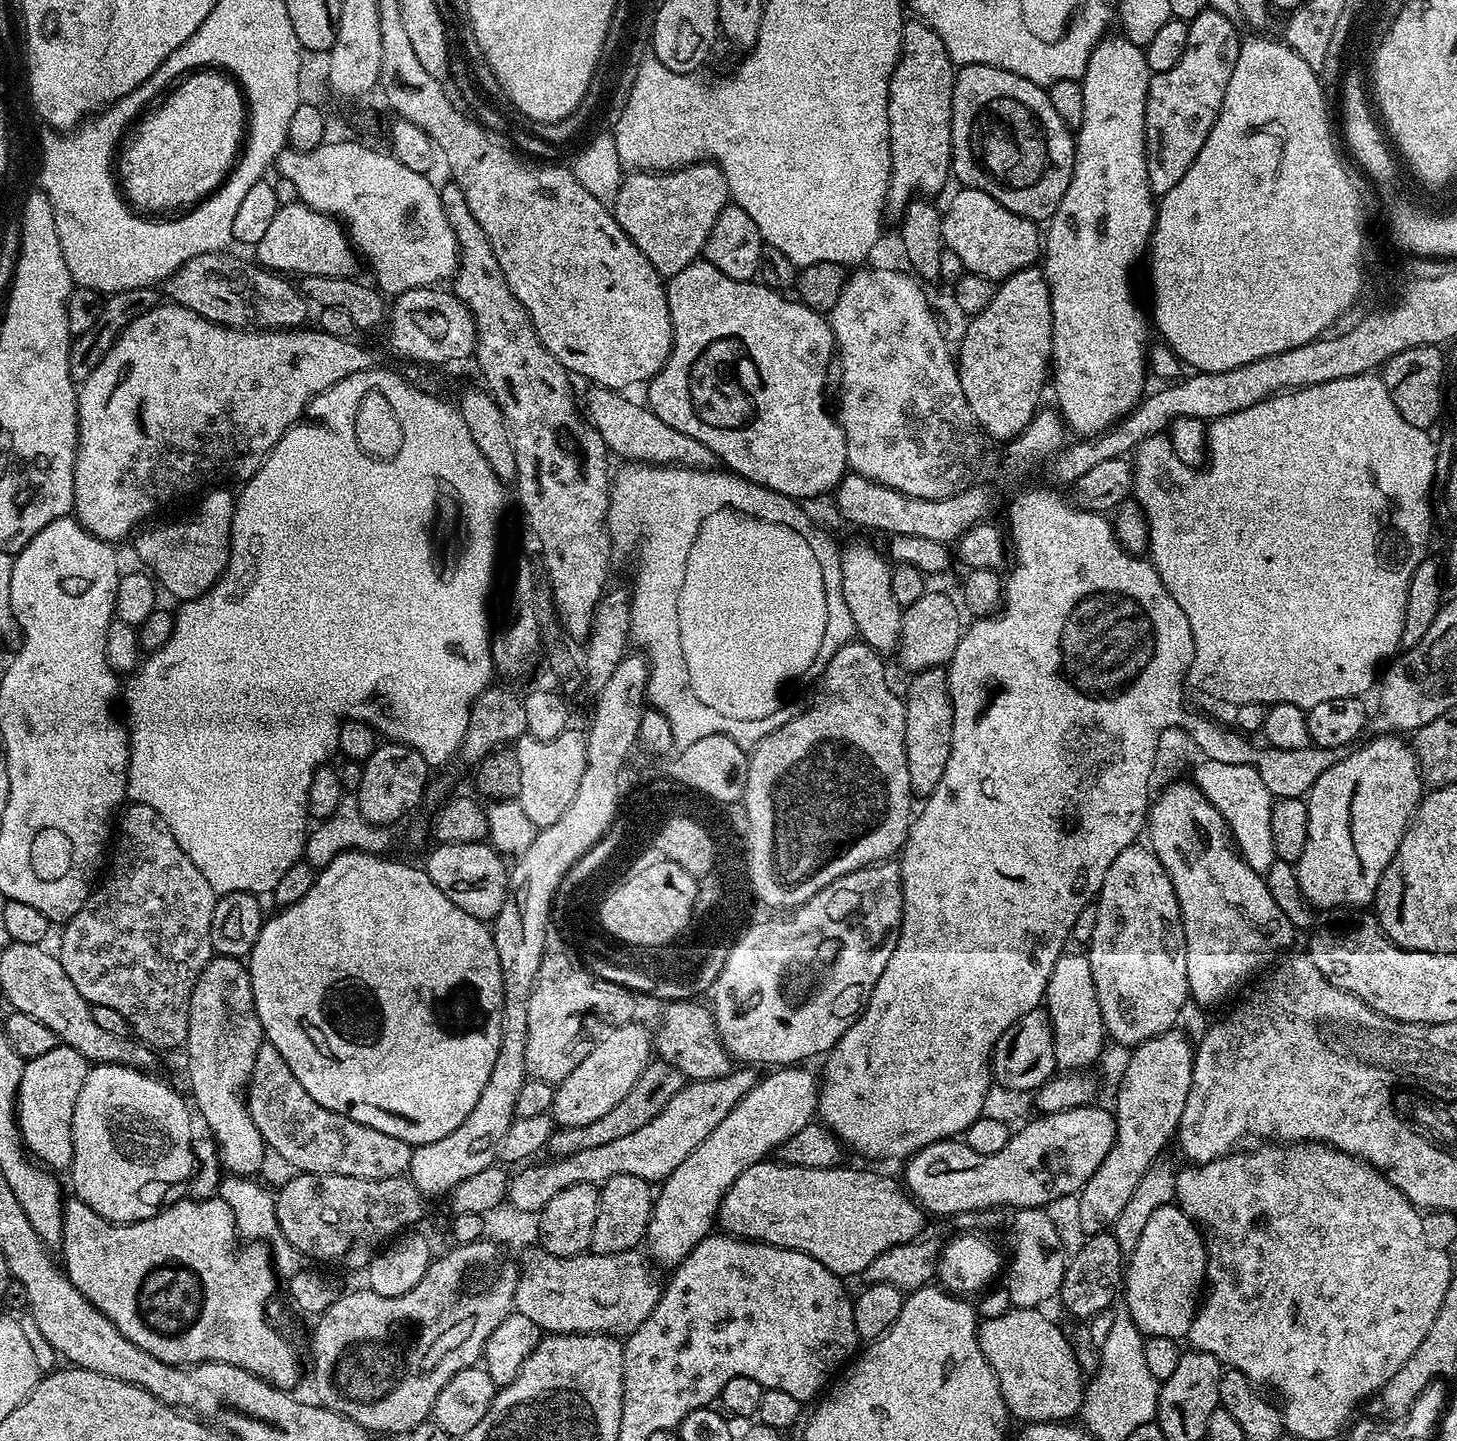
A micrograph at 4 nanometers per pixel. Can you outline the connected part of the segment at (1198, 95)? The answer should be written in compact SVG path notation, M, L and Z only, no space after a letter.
M1206 11L1198 14L1188 24L1186 51L1170 70L1157 72L1148 81L1146 94L1146 114L1144 115L1144 145L1146 146L1146 174L1153 197L1165 196L1178 182L1182 174L1190 170L1198 150L1206 142L1218 114L1222 110L1222 98L1226 98L1226 86L1230 86L1230 74L1234 74L1234 62L1238 62L1238 50L1242 33L1235 28L1233 17L1223 16L1221 12Z

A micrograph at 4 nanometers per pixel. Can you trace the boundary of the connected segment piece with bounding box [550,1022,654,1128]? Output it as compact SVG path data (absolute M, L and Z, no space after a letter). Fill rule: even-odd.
M639 1022L610 1030L610 1034L606 1034L606 1038L602 1038L602 1042L598 1042L594 1050L555 1087L550 1113L553 1123L573 1128L594 1122L598 1118L596 1112L610 1114L610 1110L614 1110L614 1106L634 1090L634 1082L638 1082L640 1075L647 1070L653 1056L653 1033L647 1032Z

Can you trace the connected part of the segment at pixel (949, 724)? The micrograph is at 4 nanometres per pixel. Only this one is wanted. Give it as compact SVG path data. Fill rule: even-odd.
M943 667L923 668L911 677L908 693L902 699L906 710L906 766L910 770L910 786L917 797L927 798L942 782L942 773L946 771L946 758L950 758L950 746L954 734L954 710L952 709L952 691L948 685L948 673Z

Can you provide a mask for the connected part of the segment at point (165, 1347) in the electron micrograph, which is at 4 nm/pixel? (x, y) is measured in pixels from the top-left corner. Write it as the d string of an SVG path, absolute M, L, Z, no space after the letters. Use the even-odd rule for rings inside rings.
M212 1194L209 1200L204 1200L201 1204L196 1200L181 1198L176 1203L169 1204L158 1214L133 1224L112 1224L109 1220L103 1220L98 1214L94 1214L94 1210L90 1210L90 1206L86 1206L86 1202L75 1198L69 1199L64 1206L64 1225L62 1226L62 1242L59 1251L64 1252L62 1267L67 1272L70 1283L97 1310L104 1312L106 1318L110 1318L110 1322L114 1322L114 1326L118 1326L118 1330L123 1336L130 1338L130 1342L134 1342L134 1346L146 1350L146 1354L154 1354L154 1358L158 1358L167 1364L182 1364L185 1366L201 1364L207 1360L210 1362L226 1362L247 1372L253 1372L253 1374L267 1380L269 1384L273 1384L276 1388L285 1390L295 1389L295 1384L299 1382L300 1356L296 1353L295 1346L275 1328L277 1325L268 1316L268 1305L273 1302L276 1296L276 1280L278 1281L278 1273L272 1263L272 1253L268 1245L263 1242L241 1243L238 1239L234 1214L230 1210L230 1206L226 1206L226 1202L220 1199L219 1195Z

